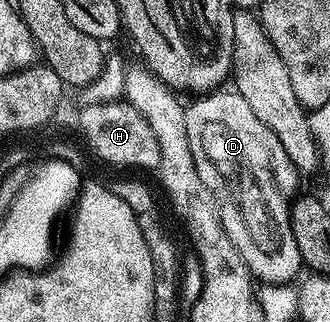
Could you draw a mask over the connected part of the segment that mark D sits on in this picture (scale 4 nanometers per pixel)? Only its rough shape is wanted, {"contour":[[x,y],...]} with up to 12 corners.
{"contour":[[237,91],[185,108],[197,175],[252,278],[294,282],[301,175]]}

